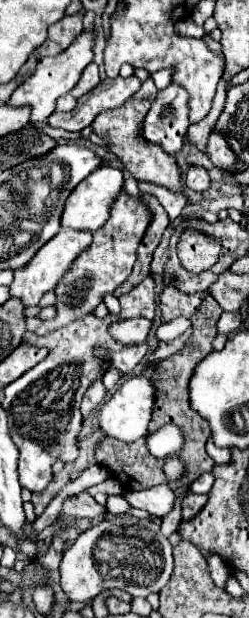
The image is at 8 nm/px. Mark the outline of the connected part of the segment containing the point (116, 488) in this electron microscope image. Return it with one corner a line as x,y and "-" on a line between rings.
110,476
103,483
89,488
89,490
87,490
87,493
89,493
91,496
95,496
97,493
121,495
123,490
124,487
120,483
120,481
114,476

